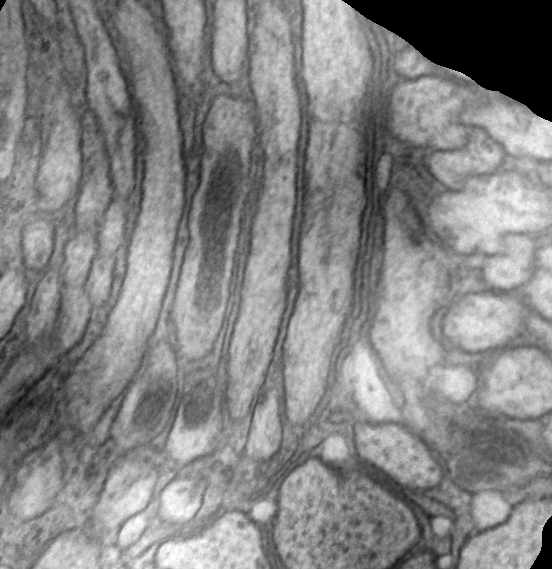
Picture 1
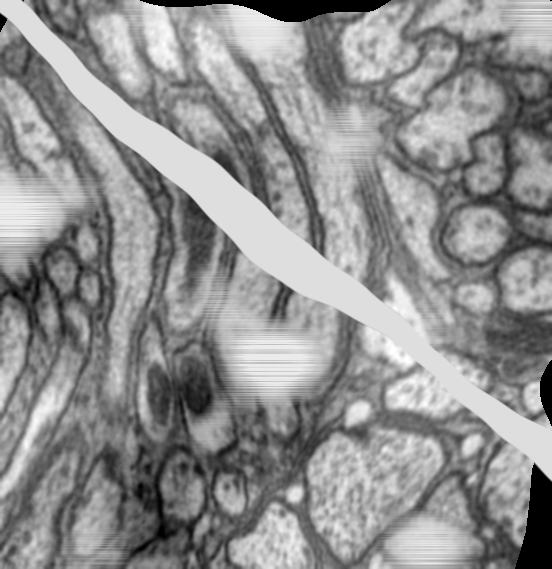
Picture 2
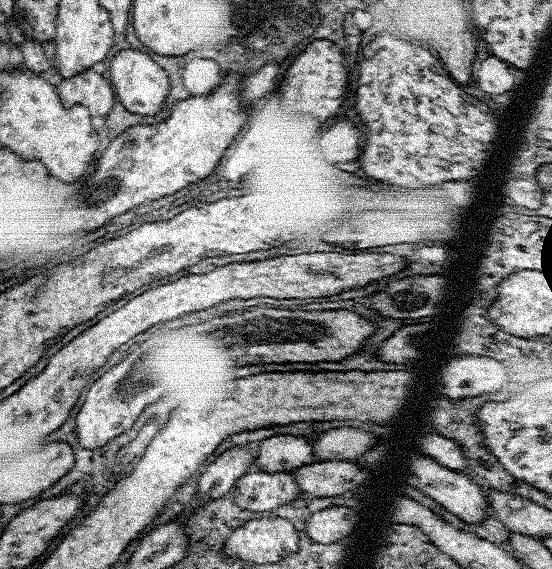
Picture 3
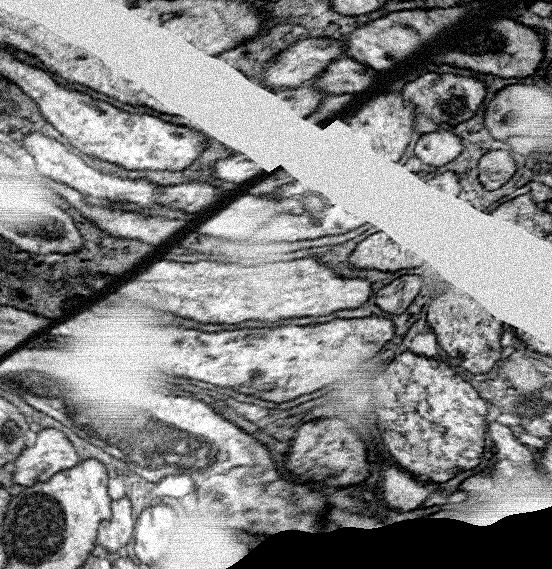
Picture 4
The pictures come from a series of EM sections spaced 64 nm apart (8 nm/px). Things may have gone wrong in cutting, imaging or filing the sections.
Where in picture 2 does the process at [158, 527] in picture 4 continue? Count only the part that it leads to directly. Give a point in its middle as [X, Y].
[473, 233]

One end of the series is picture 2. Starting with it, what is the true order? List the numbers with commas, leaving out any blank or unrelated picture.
2, 1, 3, 4

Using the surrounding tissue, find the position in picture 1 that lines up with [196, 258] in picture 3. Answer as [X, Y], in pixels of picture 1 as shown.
[302, 279]

